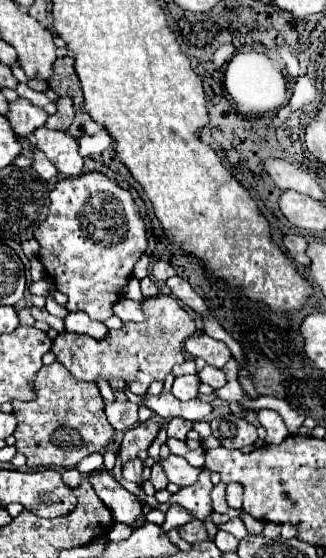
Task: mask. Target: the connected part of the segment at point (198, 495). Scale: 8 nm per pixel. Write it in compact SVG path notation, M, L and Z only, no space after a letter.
M203 469L199 475L199 481L191 487L183 487L181 491L177 491L175 495L171 495L168 503L160 504L155 496L146 496L146 502L151 507L157 508L162 512L166 512L172 504L179 504L187 509L187 513L191 513L195 519L203 521L205 517L209 517L213 513L213 505L211 505L211 489L213 483L209 479L209 471Z

